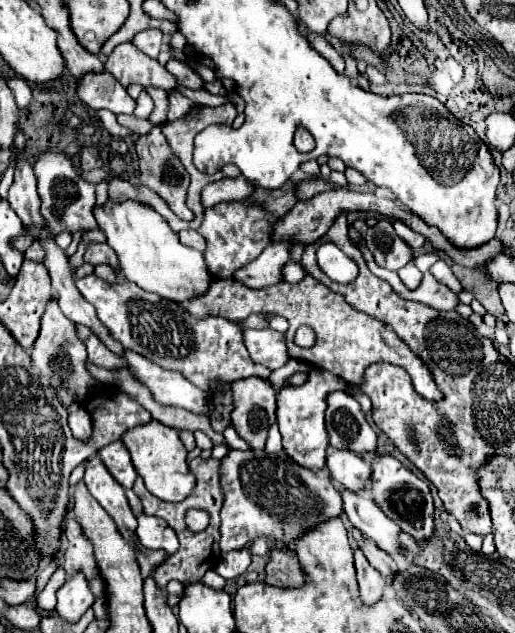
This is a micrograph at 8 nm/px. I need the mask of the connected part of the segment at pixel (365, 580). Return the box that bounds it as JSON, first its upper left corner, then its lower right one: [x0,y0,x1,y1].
[354,548,384,604]

